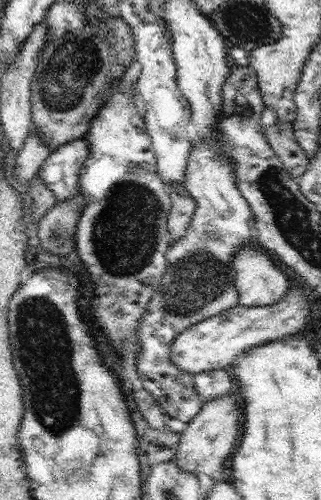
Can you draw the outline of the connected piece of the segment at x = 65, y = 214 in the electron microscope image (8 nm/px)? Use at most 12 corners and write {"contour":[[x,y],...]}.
{"contour":[[81,191],[57,202],[37,225],[40,247],[57,257],[75,251]]}

